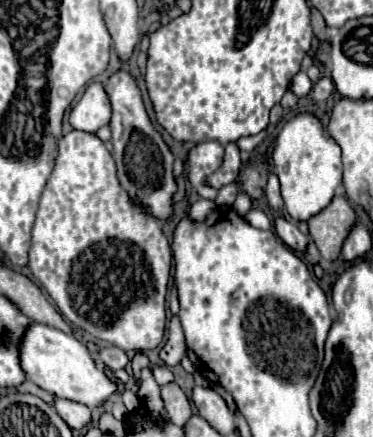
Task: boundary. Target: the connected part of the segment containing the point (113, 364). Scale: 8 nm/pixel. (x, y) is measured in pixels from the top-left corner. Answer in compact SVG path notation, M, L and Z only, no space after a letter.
M116 346L100 348L98 354L96 354L96 360L102 362L102 364L104 364L106 368L110 368L110 370L120 370L120 368L124 368L124 366L130 362L128 356L124 354L124 350L120 350L120 348L116 348Z

